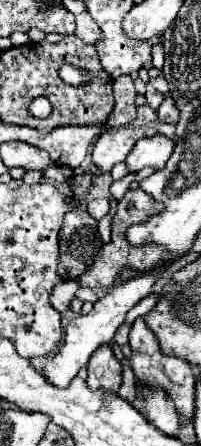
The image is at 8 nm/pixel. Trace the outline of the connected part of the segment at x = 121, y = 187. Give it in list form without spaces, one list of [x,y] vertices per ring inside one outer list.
[[[147,168],[147,170],[143,170],[143,172],[130,173],[124,178],[114,181],[110,187],[110,192],[116,200],[120,200],[130,189],[131,182],[135,180],[141,181],[147,178],[147,176],[151,176],[151,174],[153,174],[153,172],[151,172],[149,168]]]

